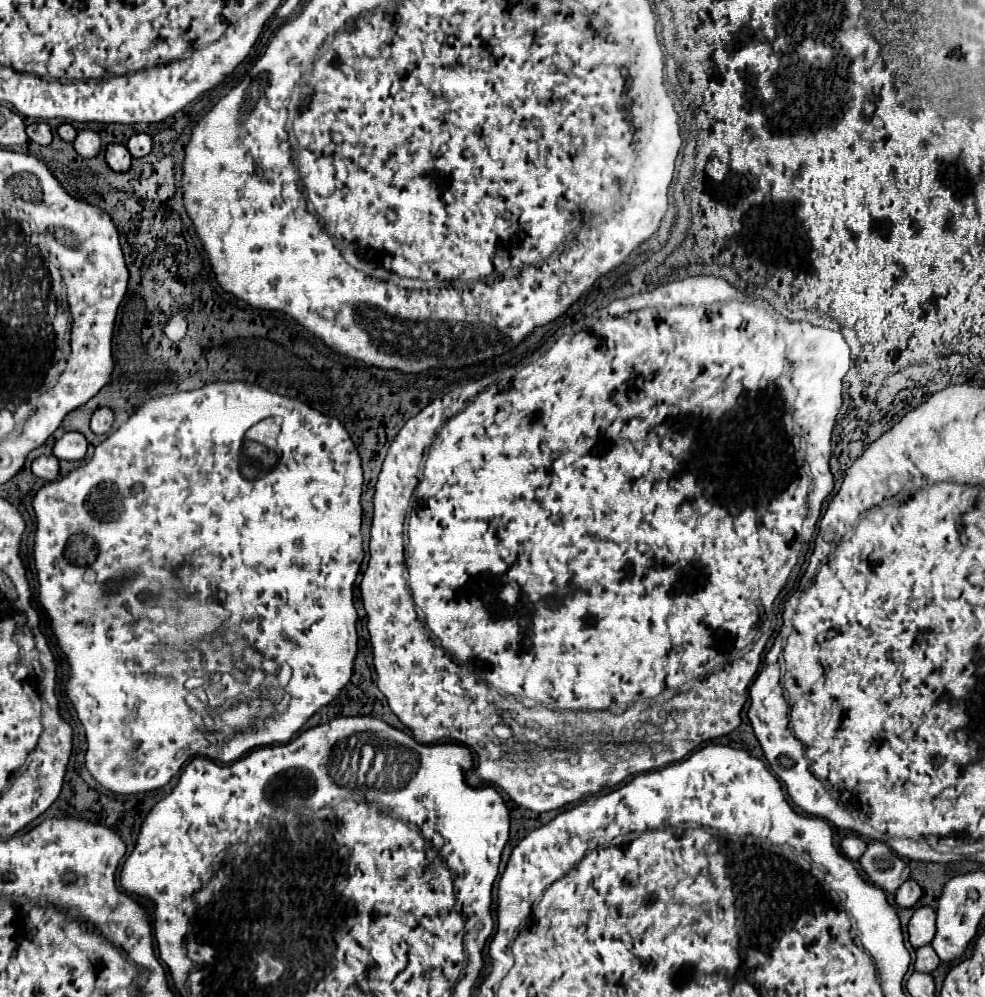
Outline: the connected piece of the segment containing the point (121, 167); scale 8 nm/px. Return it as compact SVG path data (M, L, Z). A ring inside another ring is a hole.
M106 145L106 163L114 169L114 171L120 171L120 173L126 173L130 171L132 167L132 157L130 157L130 151L124 147L124 145Z

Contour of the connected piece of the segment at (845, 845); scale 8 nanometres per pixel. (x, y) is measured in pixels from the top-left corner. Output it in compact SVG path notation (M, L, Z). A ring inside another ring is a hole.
M848 835L848 837L842 839L840 847L842 847L842 851L844 851L844 855L848 859L858 861L864 855L864 851L866 851L866 841L860 839L860 837L856 837L856 835Z

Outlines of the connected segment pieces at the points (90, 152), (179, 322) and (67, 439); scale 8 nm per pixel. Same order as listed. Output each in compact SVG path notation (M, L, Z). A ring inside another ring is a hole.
M88 129L86 131L78 131L78 137L76 137L76 141L72 145L74 145L76 153L80 157L84 157L84 159L94 159L102 151L102 143L100 143L98 133L88 131Z
M178 313L178 315L170 317L170 321L168 321L166 327L164 327L164 333L166 333L166 337L168 337L170 341L178 343L178 341L186 335L186 319L184 319L184 315Z
M66 433L54 445L54 455L66 461L82 461L88 451L88 441L82 433Z

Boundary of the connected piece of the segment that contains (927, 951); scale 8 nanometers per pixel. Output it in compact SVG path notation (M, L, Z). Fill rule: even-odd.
M930 945L920 947L916 951L916 963L914 963L914 967L916 967L918 973L932 973L938 967L938 963L940 963L940 959L938 959L938 955L934 953L934 949Z

